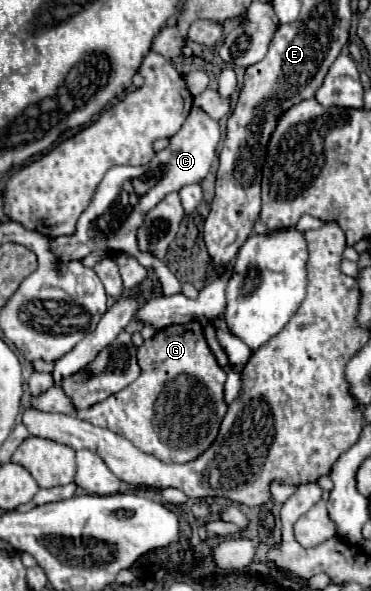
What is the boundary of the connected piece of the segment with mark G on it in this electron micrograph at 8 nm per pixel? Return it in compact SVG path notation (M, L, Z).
M195 319L157 331L155 337L137 349L137 359L141 367L137 381L121 389L121 393L113 393L113 397L81 409L77 417L123 435L135 447L155 455L163 463L189 463L197 459L215 441L227 413L223 395L227 375L213 357L201 323Z

